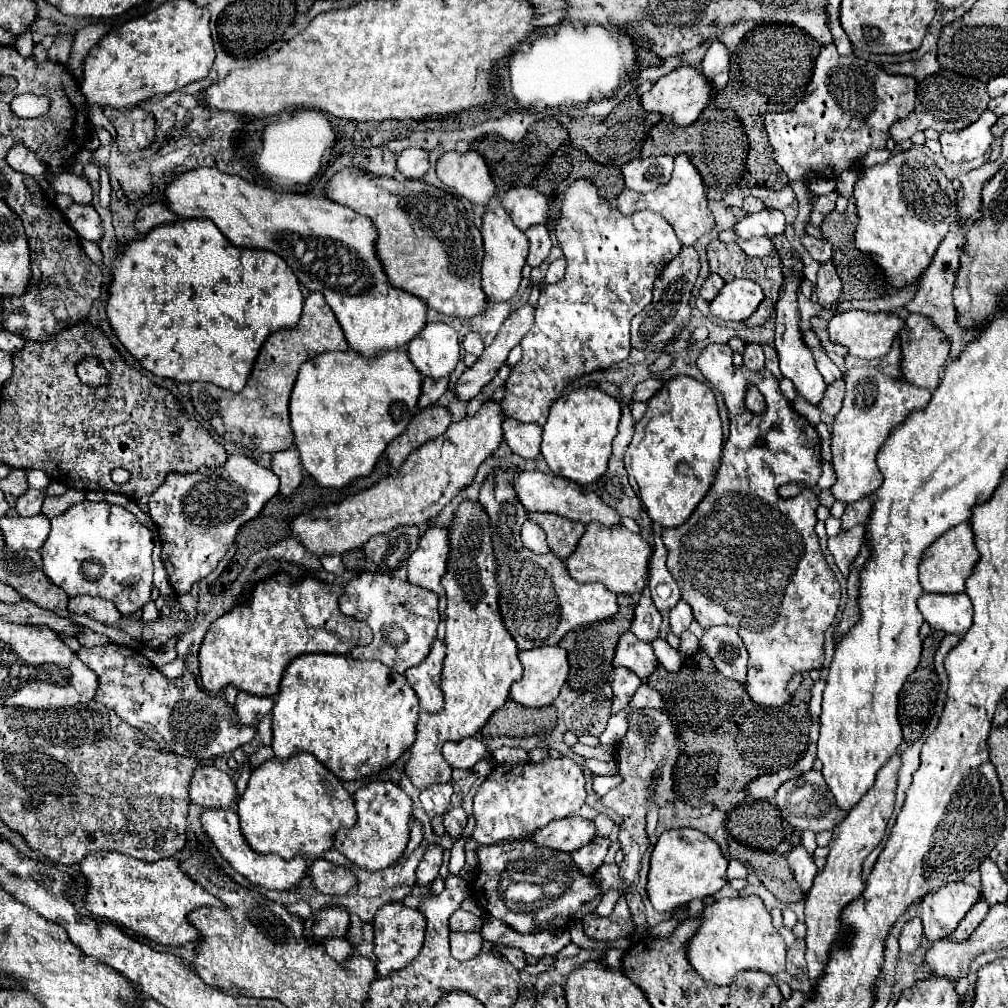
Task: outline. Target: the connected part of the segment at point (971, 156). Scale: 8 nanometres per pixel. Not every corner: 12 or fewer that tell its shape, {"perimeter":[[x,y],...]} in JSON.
{"perimeter":[[997,114],[957,132],[941,132],[943,156],[967,162],[983,156],[993,144],[991,126]]}

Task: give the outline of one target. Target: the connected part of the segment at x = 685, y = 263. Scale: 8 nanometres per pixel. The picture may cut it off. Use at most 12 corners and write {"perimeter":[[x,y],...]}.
{"perimeter":[[683,246],[631,320],[631,346],[667,342],[689,322],[701,260]]}

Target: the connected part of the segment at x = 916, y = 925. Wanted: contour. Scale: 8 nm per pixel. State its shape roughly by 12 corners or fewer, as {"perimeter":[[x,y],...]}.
{"perimeter":[[915,916],[903,926],[899,948],[909,954],[923,938],[921,920]]}

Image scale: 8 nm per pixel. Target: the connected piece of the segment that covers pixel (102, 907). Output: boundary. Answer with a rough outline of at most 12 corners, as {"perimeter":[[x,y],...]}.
{"perimeter":[[175,858],[79,862],[89,912],[157,944],[197,942],[221,904]]}

